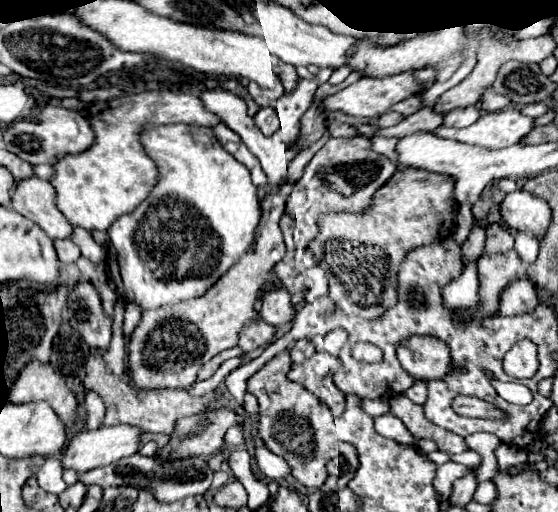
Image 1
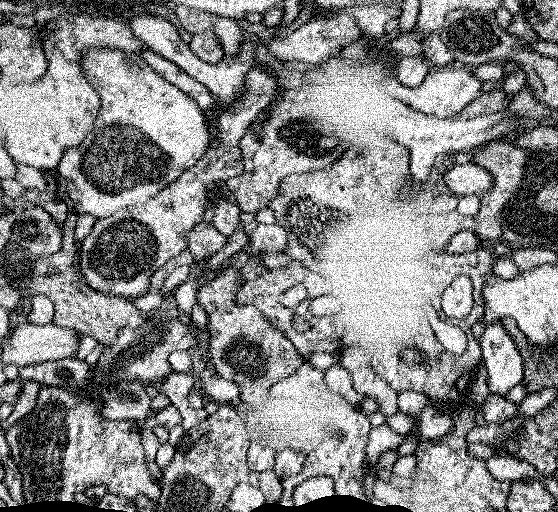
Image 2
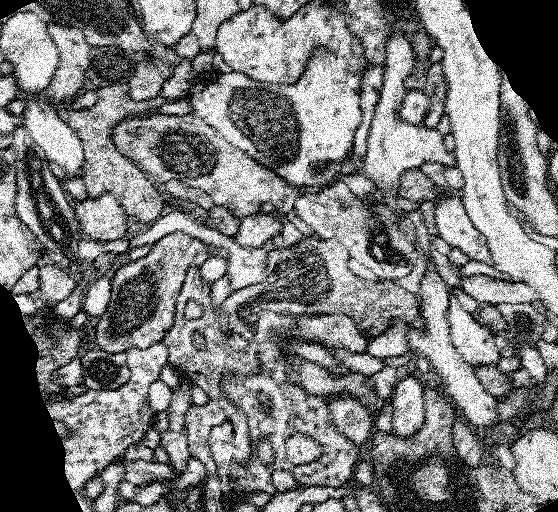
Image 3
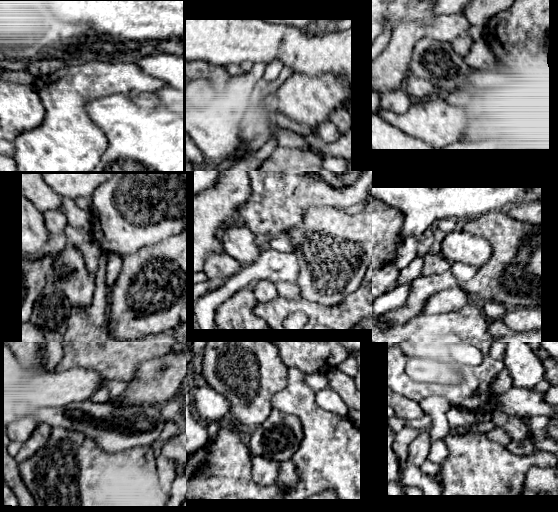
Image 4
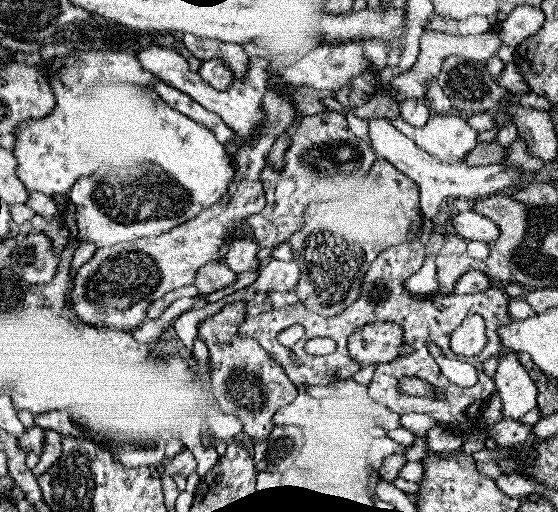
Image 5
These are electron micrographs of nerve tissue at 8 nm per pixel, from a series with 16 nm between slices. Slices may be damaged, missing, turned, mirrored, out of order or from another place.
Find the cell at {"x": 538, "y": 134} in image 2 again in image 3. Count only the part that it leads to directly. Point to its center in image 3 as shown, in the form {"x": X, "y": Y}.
{"x": 465, "y": 446}

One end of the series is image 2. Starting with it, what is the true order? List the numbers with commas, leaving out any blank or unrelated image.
2, 5, 1, 4, 3

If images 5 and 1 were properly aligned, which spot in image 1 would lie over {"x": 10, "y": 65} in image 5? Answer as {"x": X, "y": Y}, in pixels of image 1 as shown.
{"x": 44, "y": 107}

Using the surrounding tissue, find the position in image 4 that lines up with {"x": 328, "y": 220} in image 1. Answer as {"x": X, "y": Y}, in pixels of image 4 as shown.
{"x": 313, "y": 212}

